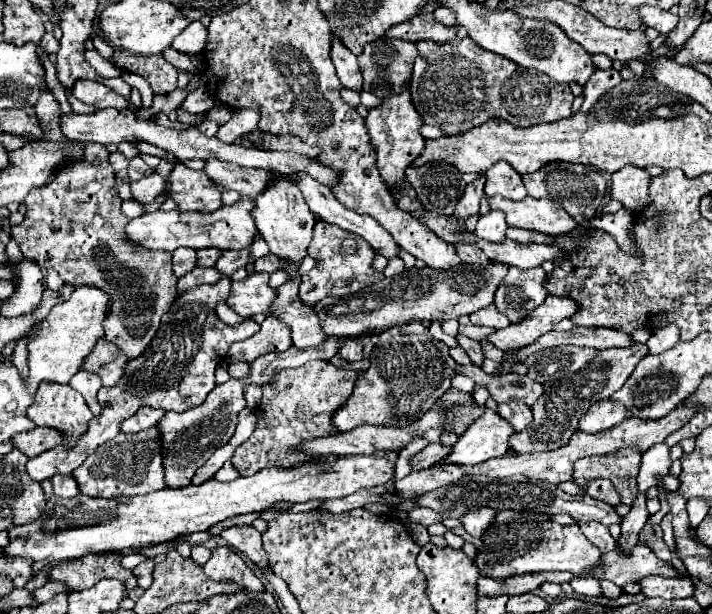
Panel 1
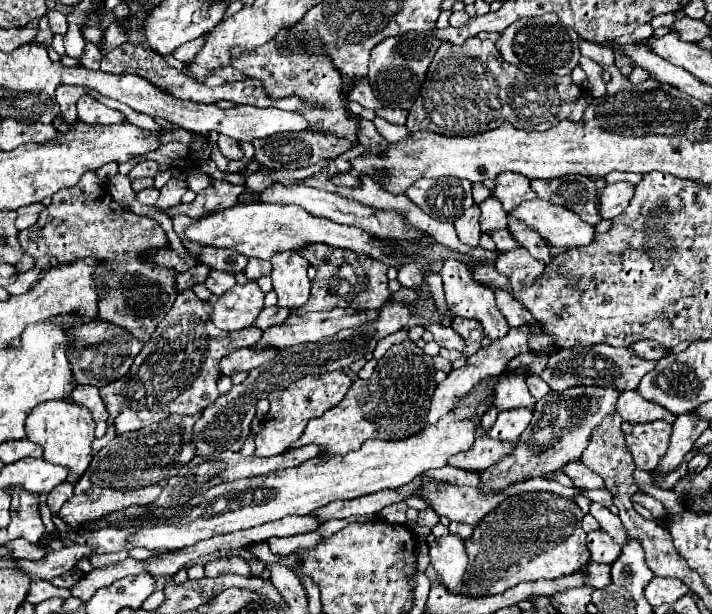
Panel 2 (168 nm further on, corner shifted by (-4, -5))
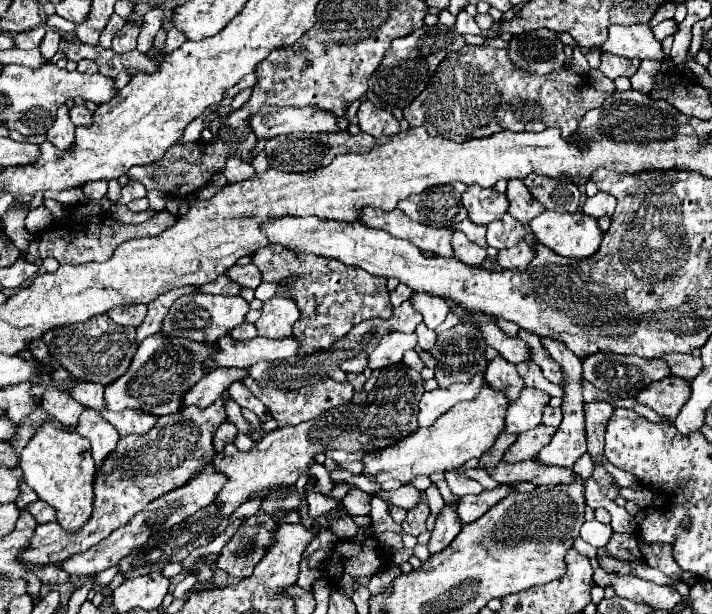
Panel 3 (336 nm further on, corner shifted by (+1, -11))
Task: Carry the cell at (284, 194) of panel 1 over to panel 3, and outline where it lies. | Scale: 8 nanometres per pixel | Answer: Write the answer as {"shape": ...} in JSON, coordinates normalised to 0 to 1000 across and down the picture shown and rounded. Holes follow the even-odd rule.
{"shape":[[[383,480],[378,490],[372,490],[367,507],[369,510],[358,529],[364,546],[378,552],[406,549],[412,526],[420,520],[417,493],[400,480]]]}

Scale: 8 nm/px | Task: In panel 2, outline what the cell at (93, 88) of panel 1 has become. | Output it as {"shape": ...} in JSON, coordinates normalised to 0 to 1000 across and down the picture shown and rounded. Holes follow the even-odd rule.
{"shape":[[[115,155],[110,161],[110,194],[118,200],[140,200],[140,204],[157,204],[174,197],[174,187],[166,184],[163,178],[154,178],[135,161]]]}

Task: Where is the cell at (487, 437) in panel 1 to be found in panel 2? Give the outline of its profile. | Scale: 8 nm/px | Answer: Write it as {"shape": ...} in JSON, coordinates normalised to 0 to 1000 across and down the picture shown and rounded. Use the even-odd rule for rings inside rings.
{"shape":[[[750,663],[702,669],[694,695],[685,702],[685,712],[705,715],[705,718],[725,718],[730,712],[730,705],[742,695],[747,673],[750,673]]]}

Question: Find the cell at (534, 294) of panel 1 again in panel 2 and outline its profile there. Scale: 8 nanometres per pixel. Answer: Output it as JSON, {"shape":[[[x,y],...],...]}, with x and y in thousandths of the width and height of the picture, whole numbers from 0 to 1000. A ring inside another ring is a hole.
{"shape":[[[736,402],[699,415],[699,425],[694,432],[697,432],[699,445],[716,451],[716,461],[722,464],[725,474],[733,464],[744,464],[764,441],[764,428],[750,422],[742,412],[742,406],[736,406]]]}

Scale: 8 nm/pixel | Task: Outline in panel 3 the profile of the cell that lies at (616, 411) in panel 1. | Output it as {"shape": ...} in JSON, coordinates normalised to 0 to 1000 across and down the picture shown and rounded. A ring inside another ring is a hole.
{"shape":[[[940,611],[900,634],[892,653],[900,660],[909,660],[923,676],[928,676],[934,686],[945,689],[945,682],[951,679],[951,669],[956,669],[956,663],[962,660],[962,650],[968,650],[968,630],[971,630],[968,621],[956,624],[954,614]]]}

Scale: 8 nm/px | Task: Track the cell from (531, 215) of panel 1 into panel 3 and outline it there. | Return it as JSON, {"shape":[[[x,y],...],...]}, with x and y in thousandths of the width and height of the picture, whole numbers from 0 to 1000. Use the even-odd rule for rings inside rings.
{"shape":[[[763,344],[743,363],[751,389],[768,406],[791,419],[819,422],[833,415],[844,396],[847,376],[836,357],[819,347],[777,347]]]}

